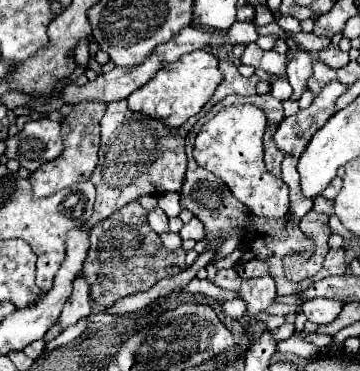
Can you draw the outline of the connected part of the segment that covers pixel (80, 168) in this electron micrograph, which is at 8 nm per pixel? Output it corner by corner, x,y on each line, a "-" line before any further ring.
85,101
73,107
73,113
69,113
63,121
61,121
61,135
63,135
63,143
65,143
65,151
63,155
59,155
59,159
45,163
43,167
39,167
37,171
31,173
31,183
33,183
33,195
35,197
49,197
65,187
71,187
75,183
87,181
97,165
97,151
99,151
99,119
105,113
105,103
97,103
97,101

